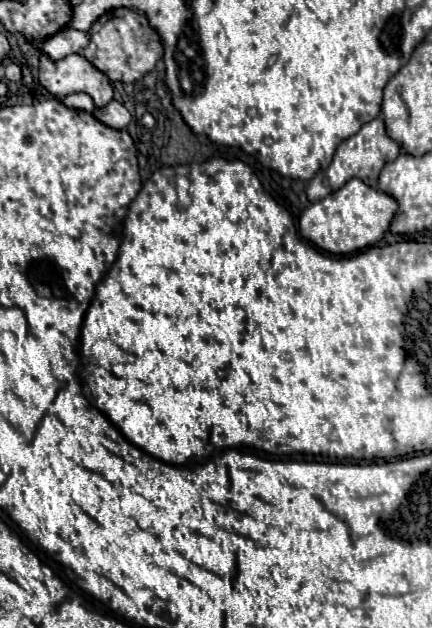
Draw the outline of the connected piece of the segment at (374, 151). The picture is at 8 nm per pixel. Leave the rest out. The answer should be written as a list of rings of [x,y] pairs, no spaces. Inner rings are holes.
[[[376,117],[374,121],[366,123],[356,135],[352,135],[350,139],[342,141],[334,153],[334,159],[326,171],[326,175],[316,175],[310,183],[308,183],[308,189],[306,189],[306,195],[312,203],[324,199],[328,193],[334,193],[338,191],[340,187],[344,187],[352,177],[358,177],[362,179],[366,185],[370,187],[376,187],[378,185],[378,175],[382,171],[382,167],[388,163],[388,161],[394,161],[396,157],[400,155],[400,145],[386,133],[386,125],[384,125],[384,119],[382,117]]]

